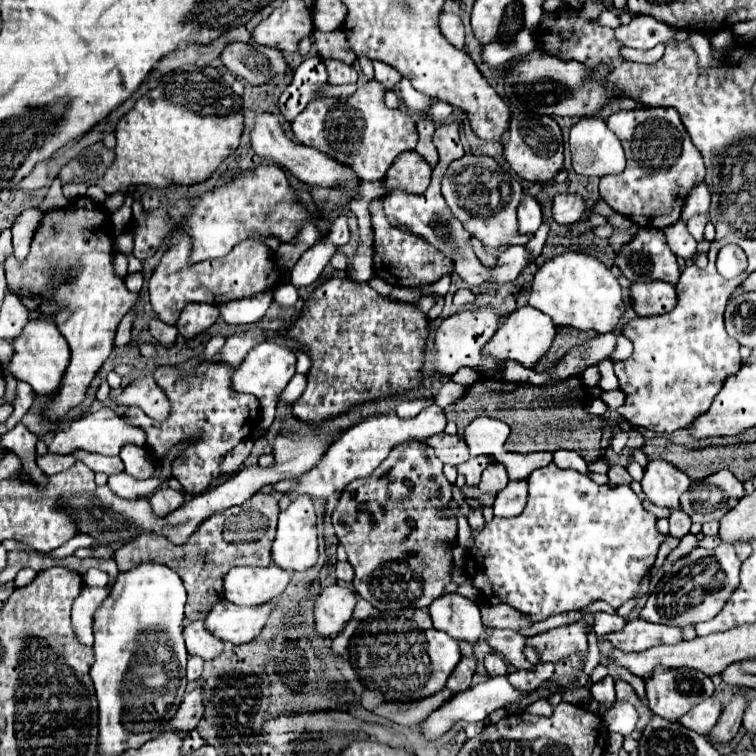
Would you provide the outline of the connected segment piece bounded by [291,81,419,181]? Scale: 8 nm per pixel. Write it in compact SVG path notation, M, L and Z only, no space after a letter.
M369 81L359 87L351 97L321 97L311 101L303 113L291 123L291 129L299 143L319 149L331 155L335 161L351 167L363 181L383 179L395 157L413 151L419 139L415 119L405 109L385 107L385 87L377 81Z

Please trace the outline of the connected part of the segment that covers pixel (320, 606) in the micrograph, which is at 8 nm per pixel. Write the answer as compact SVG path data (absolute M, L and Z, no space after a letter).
M343 585L325 587L321 595L315 599L315 607L313 607L317 635L335 639L351 619L355 603L357 597L351 589Z

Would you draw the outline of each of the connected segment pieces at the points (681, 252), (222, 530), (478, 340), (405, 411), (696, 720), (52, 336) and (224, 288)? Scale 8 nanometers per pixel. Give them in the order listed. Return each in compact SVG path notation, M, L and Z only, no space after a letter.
M677 221L675 225L667 227L665 237L667 237L667 243L669 243L671 251L677 257L691 259L696 254L697 241L693 239L690 233L687 233L687 223L685 221Z
M257 493L253 499L245 501L243 505L231 507L229 511L217 513L209 517L191 537L185 547L173 547L167 539L157 535L141 535L131 543L125 543L115 551L115 561L119 571L127 571L139 563L153 561L171 567L183 581L187 589L187 605L185 605L185 619L199 621L211 611L215 603L223 599L223 577L231 567L251 565L251 567L267 567L271 565L269 547L273 543L273 535L277 529L277 515L279 505L273 495Z
M485 307L485 309L477 309L477 311L465 311L465 313L457 313L449 319L445 319L441 323L441 327L437 329L435 335L435 349L437 349L437 371L439 373L455 373L461 367L471 367L475 371L481 373L481 349L483 345L493 337L493 333L497 331L497 327L501 325L501 317Z
M405 399L405 401L399 401L395 413L401 419L411 419L421 411L421 405L431 405L431 403L433 403L431 399Z
M705 699L705 703L699 703L697 707L693 707L693 711L689 711L689 715L681 717L679 723L683 727L689 727L689 729L705 735L717 723L721 709L723 709L723 705L719 699Z
M29 319L21 335L13 339L13 349L15 351L7 363L7 371L17 381L29 383L37 395L53 395L61 383L65 367L69 365L69 345L57 325L47 319Z
M181 235L181 239L163 253L157 269L149 279L149 295L151 295L153 311L167 325L177 323L179 313L185 309L187 303L223 305L227 301L237 301L267 291L281 281L277 265L263 243L249 247L249 241L241 241L237 247L233 247L233 251L227 257L203 261L197 265L187 263L189 247L191 247L191 239L187 239L187 235Z

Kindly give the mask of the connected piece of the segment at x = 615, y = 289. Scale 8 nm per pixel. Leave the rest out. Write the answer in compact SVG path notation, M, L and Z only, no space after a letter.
M567 251L549 259L533 277L529 305L551 317L557 327L593 329L597 333L611 333L625 311L619 281L593 255Z

